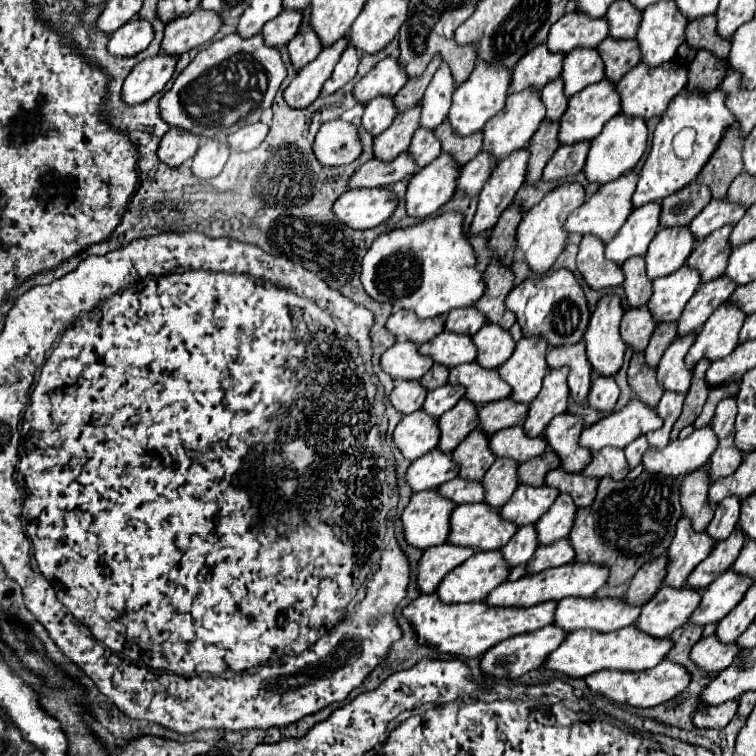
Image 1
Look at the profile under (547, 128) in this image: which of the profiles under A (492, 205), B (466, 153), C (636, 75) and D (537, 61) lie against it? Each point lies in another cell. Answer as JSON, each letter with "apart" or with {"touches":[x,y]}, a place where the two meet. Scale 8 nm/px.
{"A":{"touches":[527,163]},"B":"apart","C":"apart","D":"apart"}

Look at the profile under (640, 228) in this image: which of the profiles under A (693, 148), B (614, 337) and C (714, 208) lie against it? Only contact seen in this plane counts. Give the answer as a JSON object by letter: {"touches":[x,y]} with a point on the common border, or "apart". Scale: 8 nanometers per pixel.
{"A":{"touches":[648,203]},"B":"apart","C":"apart"}

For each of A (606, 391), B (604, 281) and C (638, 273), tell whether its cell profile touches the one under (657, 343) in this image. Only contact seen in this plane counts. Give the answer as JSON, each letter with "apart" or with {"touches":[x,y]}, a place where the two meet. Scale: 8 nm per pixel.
{"A":"apart","B":"apart","C":"apart"}

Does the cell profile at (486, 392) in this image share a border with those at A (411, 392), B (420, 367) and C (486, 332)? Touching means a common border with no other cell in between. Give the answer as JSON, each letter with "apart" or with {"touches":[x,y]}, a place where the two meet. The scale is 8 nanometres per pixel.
{"A":"apart","B":"apart","C":{"touches":[485,367]}}

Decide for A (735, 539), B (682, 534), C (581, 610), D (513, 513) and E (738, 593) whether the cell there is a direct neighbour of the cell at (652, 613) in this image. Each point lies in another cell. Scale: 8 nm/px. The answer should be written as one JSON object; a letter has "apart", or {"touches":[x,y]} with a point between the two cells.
{"A":{"touches":[692,587]},"B":{"touches":[673,587]},"C":{"touches":[638,616]},"D":"apart","E":{"touches":[697,606]}}

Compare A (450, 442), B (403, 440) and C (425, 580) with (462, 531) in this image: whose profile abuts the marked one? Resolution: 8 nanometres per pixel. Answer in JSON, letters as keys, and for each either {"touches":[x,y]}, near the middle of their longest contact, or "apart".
{"A":"apart","B":"apart","C":{"touches":[461,546]}}

